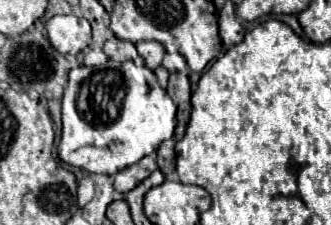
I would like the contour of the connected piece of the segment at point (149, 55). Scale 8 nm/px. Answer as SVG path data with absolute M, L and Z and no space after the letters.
M137 42L135 48L137 48L137 52L143 56L145 66L147 66L149 70L155 72L155 70L161 66L161 60L163 60L163 56L165 56L165 48L163 48L161 44L157 44L157 42Z

